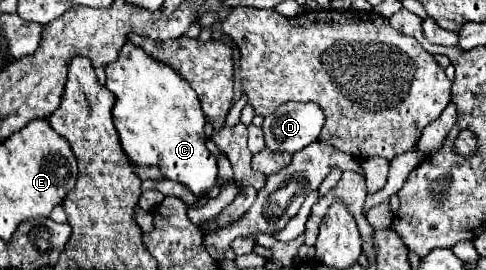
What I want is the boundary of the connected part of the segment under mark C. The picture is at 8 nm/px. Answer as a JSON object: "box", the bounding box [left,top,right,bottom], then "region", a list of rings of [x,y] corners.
{"box":[104,43,218,199],"region":[[[126,43],[118,59],[104,71],[106,87],[116,95],[114,127],[130,161],[158,167],[164,177],[186,185],[196,199],[208,195],[218,185],[218,167],[216,157],[206,149],[206,119],[194,89],[174,69],[154,61],[132,43]]]}

